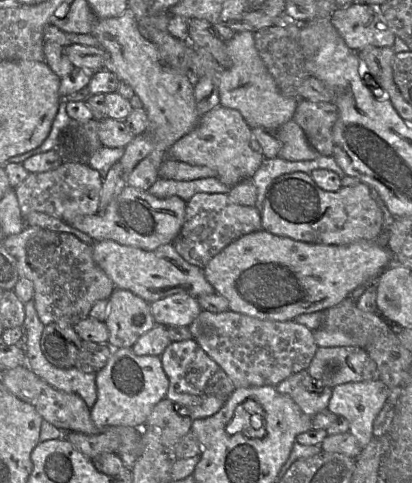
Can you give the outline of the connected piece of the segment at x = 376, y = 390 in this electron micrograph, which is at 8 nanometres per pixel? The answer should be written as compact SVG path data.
M381 380L348 382L332 388L328 409L349 423L349 432L363 450L373 438L373 423L390 388Z

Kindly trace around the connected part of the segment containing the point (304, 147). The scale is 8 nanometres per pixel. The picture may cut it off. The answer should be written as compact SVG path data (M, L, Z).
M293 120L277 130L282 145L279 158L288 161L309 161L322 156L310 145L303 129Z

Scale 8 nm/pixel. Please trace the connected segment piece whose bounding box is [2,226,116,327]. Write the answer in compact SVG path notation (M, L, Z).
M26 226L21 233L7 236L2 243L16 259L20 278L33 282L33 301L44 326L73 327L89 317L96 302L109 299L116 288L94 261L92 245L72 234Z

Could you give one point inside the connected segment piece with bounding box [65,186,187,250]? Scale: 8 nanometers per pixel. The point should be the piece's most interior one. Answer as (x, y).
(136, 218)

